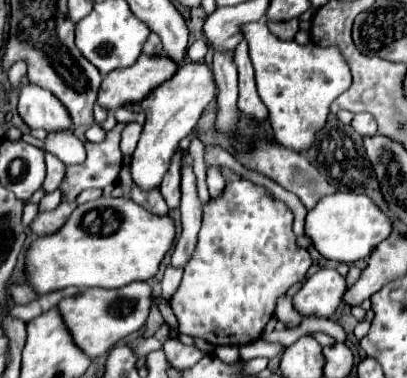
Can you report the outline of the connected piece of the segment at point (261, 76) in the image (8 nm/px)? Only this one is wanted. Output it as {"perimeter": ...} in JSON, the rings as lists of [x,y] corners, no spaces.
{"perimeter":[[[265,21],[247,23],[241,31],[249,45],[259,97],[269,109],[275,141],[293,151],[307,151],[315,141],[315,133],[325,125],[331,103],[351,85],[349,65],[341,59],[337,47],[319,49],[319,45],[313,43],[297,45],[295,41],[273,37]]]}

